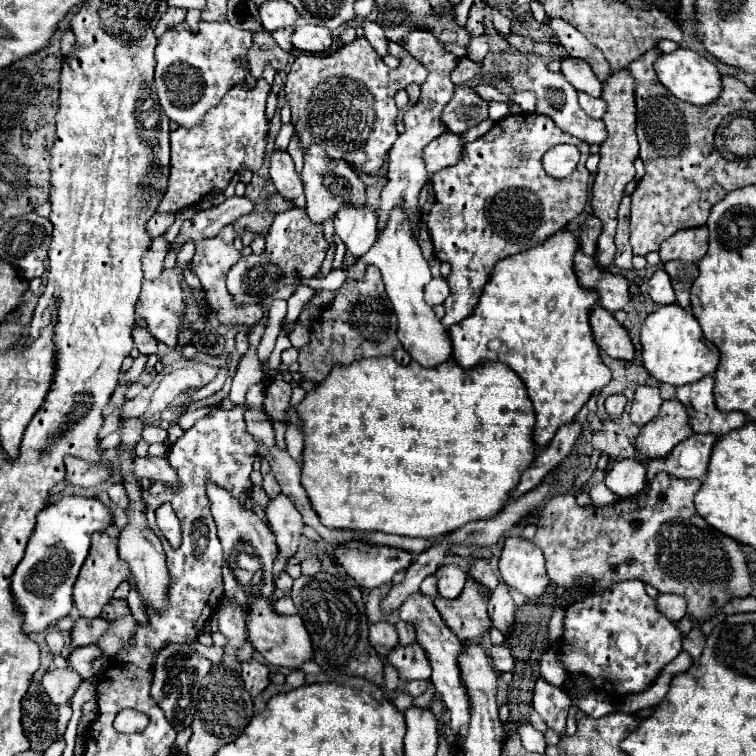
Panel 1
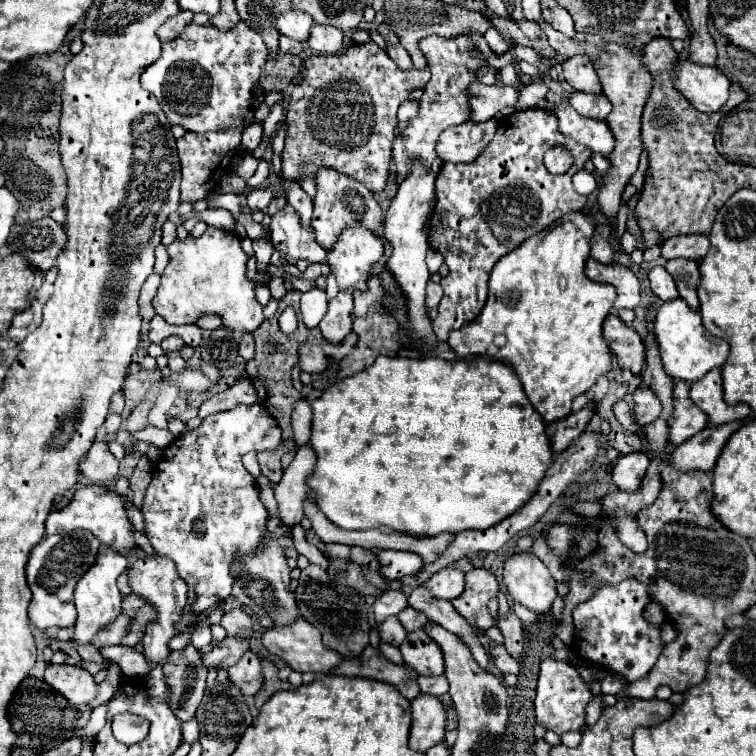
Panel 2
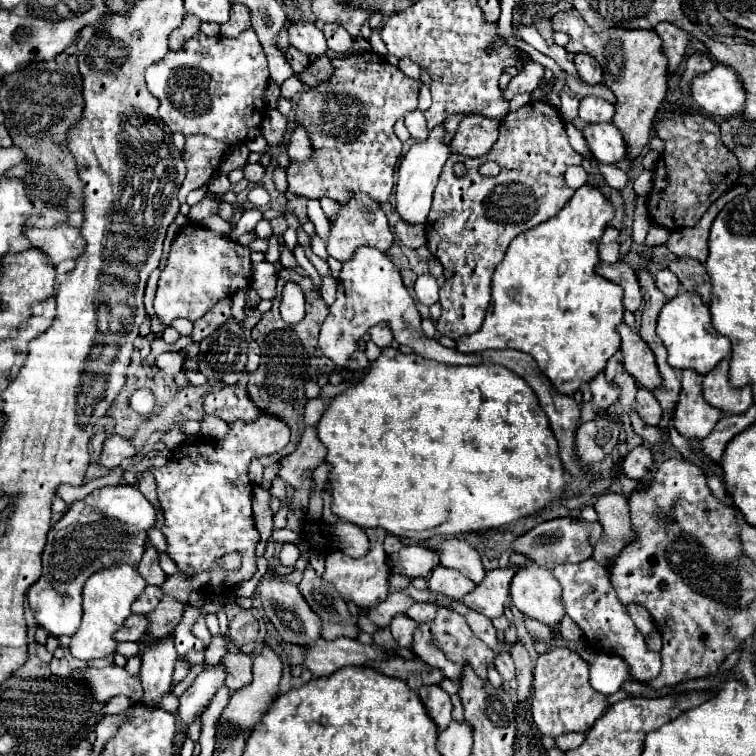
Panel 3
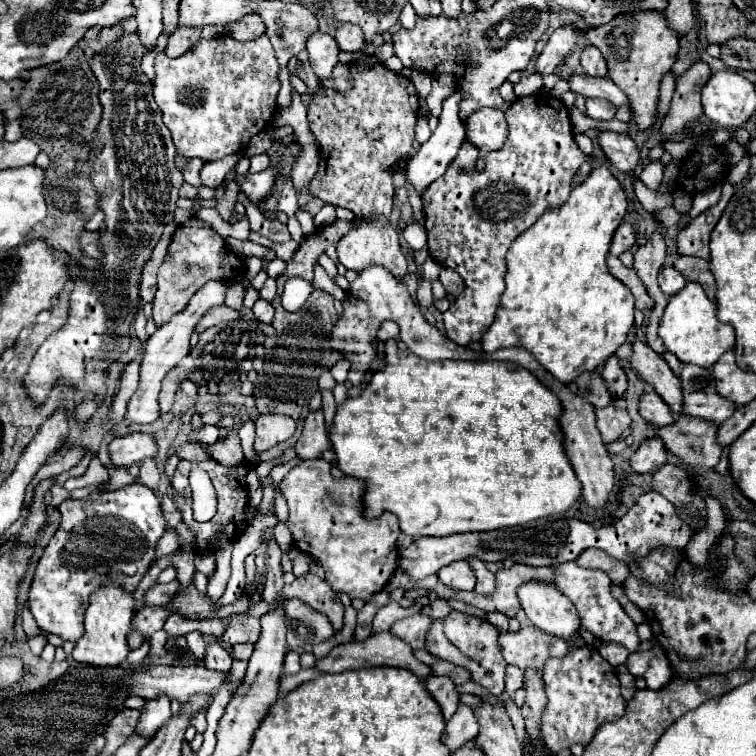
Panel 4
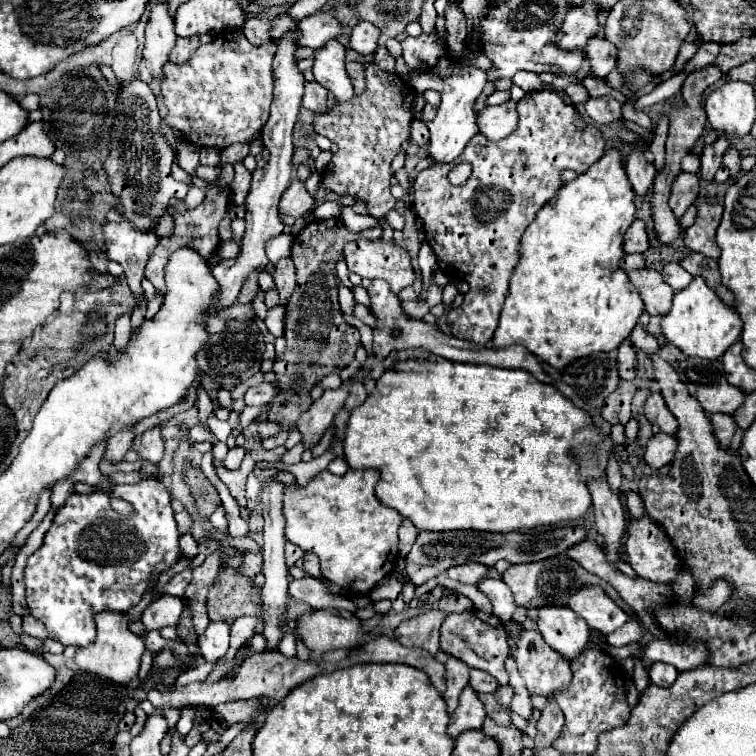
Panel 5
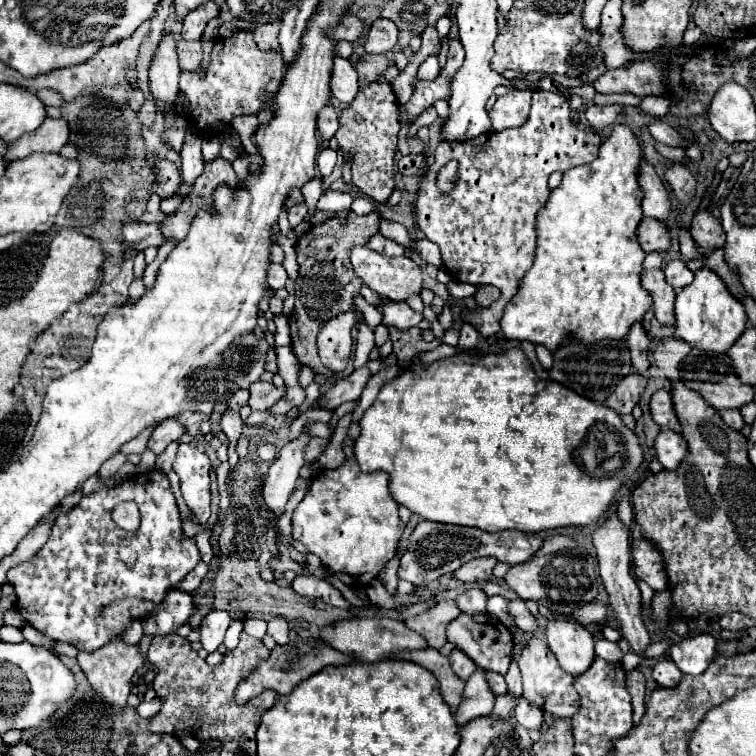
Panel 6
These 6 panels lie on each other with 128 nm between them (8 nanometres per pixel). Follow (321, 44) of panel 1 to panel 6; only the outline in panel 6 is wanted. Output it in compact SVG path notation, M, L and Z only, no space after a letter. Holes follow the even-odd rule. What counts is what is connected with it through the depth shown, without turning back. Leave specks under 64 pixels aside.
M378 18L368 28L364 50L368 54L384 54L394 50L396 42L398 42L398 28L394 26L394 22L386 18Z

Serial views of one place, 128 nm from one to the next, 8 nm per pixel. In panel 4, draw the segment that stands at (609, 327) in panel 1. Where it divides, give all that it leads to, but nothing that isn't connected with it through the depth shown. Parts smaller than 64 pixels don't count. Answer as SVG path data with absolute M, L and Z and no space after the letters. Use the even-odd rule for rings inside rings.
M640 338L632 340L632 356L630 366L640 374L644 382L648 382L670 406L670 410L680 416L682 414L682 388L680 380L672 374L666 360L660 358L646 342Z

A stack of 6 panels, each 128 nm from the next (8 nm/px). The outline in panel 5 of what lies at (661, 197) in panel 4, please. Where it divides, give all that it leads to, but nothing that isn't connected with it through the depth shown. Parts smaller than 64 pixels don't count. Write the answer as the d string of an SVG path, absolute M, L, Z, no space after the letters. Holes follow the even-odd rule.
M682 172L676 178L670 194L670 208L676 218L680 218L686 212L686 208L694 202L694 198L698 198L698 188L700 188L700 178L696 174Z

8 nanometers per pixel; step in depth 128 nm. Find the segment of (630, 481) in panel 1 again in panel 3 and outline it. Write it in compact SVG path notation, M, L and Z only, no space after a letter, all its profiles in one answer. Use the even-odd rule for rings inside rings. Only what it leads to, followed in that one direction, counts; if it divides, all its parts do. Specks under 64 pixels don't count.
M642 444L626 454L626 458L622 460L622 472L630 480L642 480L650 472L652 462L654 462L652 450Z

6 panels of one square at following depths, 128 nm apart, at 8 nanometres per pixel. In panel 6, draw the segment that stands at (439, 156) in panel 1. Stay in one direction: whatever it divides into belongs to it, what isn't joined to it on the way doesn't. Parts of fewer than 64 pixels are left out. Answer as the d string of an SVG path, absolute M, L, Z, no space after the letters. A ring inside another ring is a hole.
M516 90L500 96L496 104L488 110L492 120L492 132L502 132L506 128L514 128L524 124L530 112L532 90Z

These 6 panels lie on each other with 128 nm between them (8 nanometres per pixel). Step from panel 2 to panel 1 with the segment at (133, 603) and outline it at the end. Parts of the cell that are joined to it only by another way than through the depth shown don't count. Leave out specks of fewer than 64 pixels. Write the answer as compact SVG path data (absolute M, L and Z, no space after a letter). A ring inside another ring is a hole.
M112 600L112 604L108 604L108 608L104 610L104 616L100 616L100 618L106 618L106 620L114 622L116 618L126 616L126 614L130 614L130 608L128 608L126 600Z

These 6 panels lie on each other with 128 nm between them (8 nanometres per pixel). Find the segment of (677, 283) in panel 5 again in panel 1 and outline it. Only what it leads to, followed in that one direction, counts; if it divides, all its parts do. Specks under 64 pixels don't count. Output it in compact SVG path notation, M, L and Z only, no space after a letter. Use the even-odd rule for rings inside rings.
M656 270L654 276L648 280L648 294L650 294L650 298L658 306L674 304L676 302L676 296L674 296L674 290L672 290L672 284L670 284L670 278L668 278L668 274L664 270Z

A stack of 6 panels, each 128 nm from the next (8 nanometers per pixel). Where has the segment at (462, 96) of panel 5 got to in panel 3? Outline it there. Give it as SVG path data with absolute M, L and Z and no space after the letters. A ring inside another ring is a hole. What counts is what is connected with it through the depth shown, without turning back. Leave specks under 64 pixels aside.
M434 128L432 134L424 142L414 144L408 150L408 154L404 156L404 160L400 162L398 182L396 182L396 212L400 214L400 218L406 224L426 222L426 216L428 216L430 204L432 204L434 186L438 184L438 176L440 176L448 156L450 156L450 146L444 142L444 130Z

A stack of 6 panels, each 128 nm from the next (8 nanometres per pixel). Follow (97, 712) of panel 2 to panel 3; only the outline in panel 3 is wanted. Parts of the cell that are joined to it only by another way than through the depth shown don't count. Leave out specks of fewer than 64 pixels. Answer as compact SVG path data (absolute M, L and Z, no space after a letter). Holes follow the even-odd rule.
M116 696L116 698L112 698L110 702L106 702L102 716L112 716L112 714L118 714L118 712L124 712L124 710L130 708L130 704L132 704L130 698L126 698L126 696Z

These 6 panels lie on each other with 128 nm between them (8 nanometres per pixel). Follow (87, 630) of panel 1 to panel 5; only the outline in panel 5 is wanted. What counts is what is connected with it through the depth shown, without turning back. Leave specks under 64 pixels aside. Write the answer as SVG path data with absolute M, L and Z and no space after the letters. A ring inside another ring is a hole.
M158 596L142 614L142 624L146 630L160 630L164 626L176 626L184 606L176 596Z

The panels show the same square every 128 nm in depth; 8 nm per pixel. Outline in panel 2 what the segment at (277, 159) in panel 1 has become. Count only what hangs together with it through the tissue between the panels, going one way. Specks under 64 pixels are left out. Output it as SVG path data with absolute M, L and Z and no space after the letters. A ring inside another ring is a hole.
M284 180L282 188L284 188L286 202L302 216L302 224L310 226L310 220L312 220L312 198L294 180Z

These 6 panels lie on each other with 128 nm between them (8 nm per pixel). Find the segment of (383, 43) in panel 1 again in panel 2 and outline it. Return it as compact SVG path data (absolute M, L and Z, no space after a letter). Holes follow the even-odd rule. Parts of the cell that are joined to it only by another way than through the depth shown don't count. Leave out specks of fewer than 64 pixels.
M386 44L386 54L400 64L400 68L412 68L412 60L408 56L408 52L402 46L394 46L394 44Z

